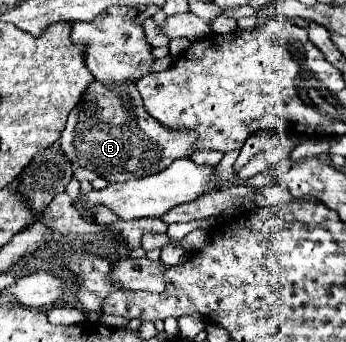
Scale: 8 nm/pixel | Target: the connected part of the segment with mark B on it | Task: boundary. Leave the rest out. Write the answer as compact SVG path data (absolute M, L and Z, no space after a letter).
M90 82L90 86L84 90L82 100L78 106L68 114L66 128L60 136L60 146L66 156L70 156L74 168L82 166L98 176L106 178L108 182L126 182L138 176L152 176L154 172L162 172L168 168L176 158L186 158L192 154L192 142L194 132L190 130L178 130L170 132L168 128L162 128L158 120L154 120L142 104L142 98L138 94L138 88L134 84L104 84L104 82Z

